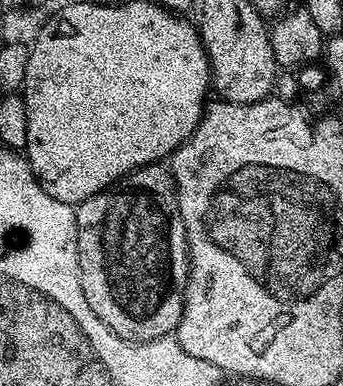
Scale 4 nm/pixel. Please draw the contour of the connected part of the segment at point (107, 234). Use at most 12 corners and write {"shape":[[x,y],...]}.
{"shape":[[137,167],[77,204],[88,309],[173,336],[190,254],[174,177]]}

